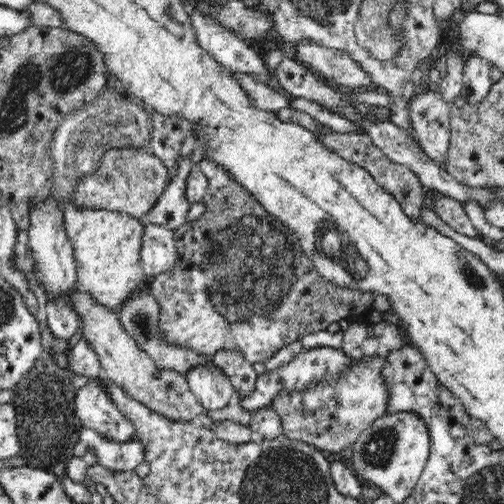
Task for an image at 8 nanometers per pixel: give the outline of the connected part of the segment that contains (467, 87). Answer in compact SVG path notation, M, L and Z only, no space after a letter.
M470 57L464 63L461 98L466 106L478 106L492 92L491 64L478 57Z

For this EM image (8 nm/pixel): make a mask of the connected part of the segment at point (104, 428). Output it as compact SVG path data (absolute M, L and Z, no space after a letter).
M96 383L78 386L75 411L84 427L98 432L107 440L126 442L133 437L132 423L120 414L106 391Z

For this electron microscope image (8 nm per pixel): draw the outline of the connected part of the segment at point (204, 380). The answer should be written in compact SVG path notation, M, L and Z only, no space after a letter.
M196 367L187 374L187 379L189 389L196 395L204 412L222 410L230 404L234 387L230 379L220 371L208 367Z

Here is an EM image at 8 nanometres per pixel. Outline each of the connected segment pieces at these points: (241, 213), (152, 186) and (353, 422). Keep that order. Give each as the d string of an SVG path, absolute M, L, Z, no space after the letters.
M203 158L198 165L209 180L209 187L203 198L207 209L198 219L173 231L176 264L168 272L157 274L150 279L146 286L159 304L156 333L160 335L162 343L193 350L210 358L220 350L232 350L242 354L253 365L256 362L266 363L266 360L276 356L276 352L284 346L302 340L308 334L327 330L330 324L346 316L359 318L366 309L362 300L369 304L374 294L364 293L362 298L357 298L360 304L350 302L350 308L344 310L344 292L328 290L328 282L322 280L310 259L304 256L296 236L288 232L288 228L282 228L280 222L272 214L268 214L254 196L226 171L212 164L210 159Z
M193 134L186 135L182 140L181 150L174 160L174 164L165 164L165 162L156 157L147 148L134 148L127 146L122 149L114 148L112 151L106 152L102 157L100 168L90 176L84 177L78 188L75 190L73 206L82 211L87 210L103 210L110 212L120 212L145 223L149 220L149 212L155 208L162 193L168 188L170 181L174 178L179 164L192 156L192 152L198 148L198 141Z
M380 354L367 358L358 366L352 367L339 381L330 384L319 384L304 392L278 395L270 404L279 415L283 426L283 436L288 440L300 440L325 453L340 453L352 446L364 428L373 420L386 413L386 385L380 377Z

